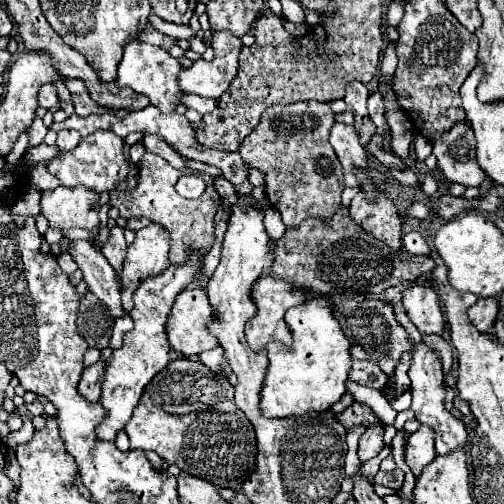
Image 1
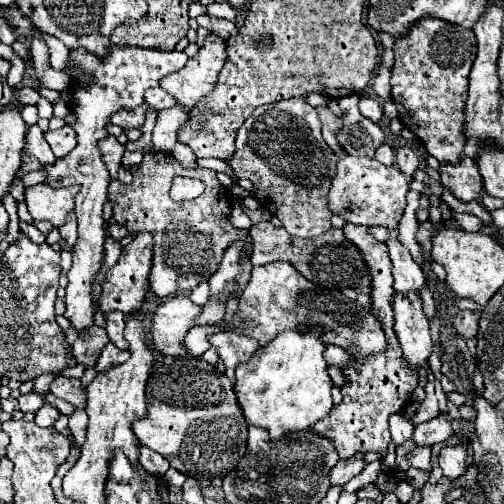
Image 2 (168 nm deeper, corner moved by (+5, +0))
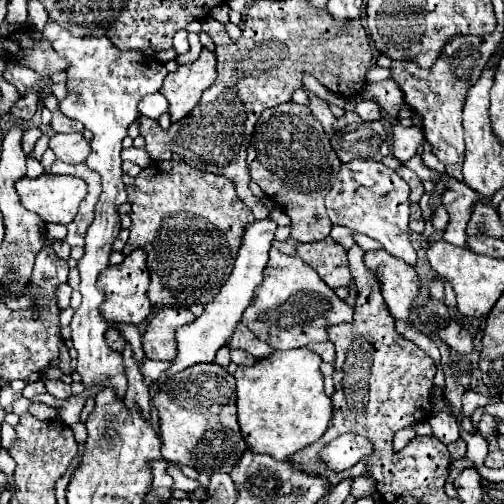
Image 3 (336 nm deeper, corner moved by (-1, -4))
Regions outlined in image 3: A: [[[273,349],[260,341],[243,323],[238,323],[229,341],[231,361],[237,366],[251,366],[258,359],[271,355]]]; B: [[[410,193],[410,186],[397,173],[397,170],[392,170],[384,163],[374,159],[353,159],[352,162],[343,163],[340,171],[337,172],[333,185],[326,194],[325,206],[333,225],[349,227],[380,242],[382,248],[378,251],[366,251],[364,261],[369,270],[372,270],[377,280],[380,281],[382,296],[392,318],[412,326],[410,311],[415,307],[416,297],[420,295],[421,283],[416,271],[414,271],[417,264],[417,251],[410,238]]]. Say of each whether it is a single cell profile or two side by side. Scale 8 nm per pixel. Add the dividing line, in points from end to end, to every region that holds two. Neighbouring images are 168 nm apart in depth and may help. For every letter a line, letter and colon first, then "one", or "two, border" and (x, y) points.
A: two, border (229, 348), (243, 349), (256, 359)
B: two, border (382, 248), (393, 256), (402, 259), (413, 268)

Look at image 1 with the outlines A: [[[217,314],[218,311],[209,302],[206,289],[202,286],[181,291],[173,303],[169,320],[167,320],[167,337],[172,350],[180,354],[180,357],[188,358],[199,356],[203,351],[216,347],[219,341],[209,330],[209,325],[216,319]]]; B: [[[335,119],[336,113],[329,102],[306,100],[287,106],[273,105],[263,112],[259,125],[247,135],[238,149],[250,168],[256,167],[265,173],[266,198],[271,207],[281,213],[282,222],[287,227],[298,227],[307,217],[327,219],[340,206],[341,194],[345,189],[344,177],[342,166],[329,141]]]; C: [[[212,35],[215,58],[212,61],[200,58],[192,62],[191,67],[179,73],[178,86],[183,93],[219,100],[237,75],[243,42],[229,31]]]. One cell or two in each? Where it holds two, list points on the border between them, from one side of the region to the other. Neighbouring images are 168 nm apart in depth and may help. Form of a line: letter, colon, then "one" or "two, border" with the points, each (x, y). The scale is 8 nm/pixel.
A: one
B: one
C: one

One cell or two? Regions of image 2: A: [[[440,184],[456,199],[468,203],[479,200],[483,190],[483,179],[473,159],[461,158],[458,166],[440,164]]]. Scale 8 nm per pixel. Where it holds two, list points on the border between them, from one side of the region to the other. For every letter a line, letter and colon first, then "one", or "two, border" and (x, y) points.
A: one

